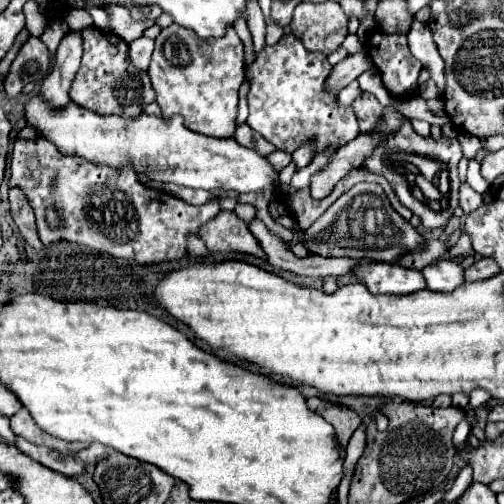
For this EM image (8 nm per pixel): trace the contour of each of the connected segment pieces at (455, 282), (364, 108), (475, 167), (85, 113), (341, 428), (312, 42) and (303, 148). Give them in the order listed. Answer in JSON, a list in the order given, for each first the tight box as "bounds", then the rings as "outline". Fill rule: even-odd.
[{"bounds":[422,259,464,291],"outline":[[[438,259],[438,261],[434,261],[422,269],[426,285],[432,291],[456,289],[464,281],[462,273],[464,273],[462,265],[458,261],[452,261],[452,259]]]},{"bounds":[352,93,384,133],"outline":[[[360,93],[360,97],[356,97],[356,101],[352,103],[352,109],[360,121],[360,133],[368,133],[376,127],[384,107],[372,93]]]},{"bounds":[466,159,488,193],"outline":[[[470,159],[470,163],[468,163],[468,177],[466,177],[466,181],[478,191],[478,193],[484,193],[484,191],[488,191],[488,183],[480,177],[480,163],[476,161],[476,159]]]},{"bounds":[26,93,278,193],"outline":[[[38,93],[26,103],[26,123],[36,129],[38,137],[54,143],[62,155],[82,157],[90,163],[114,169],[132,167],[138,175],[146,175],[158,183],[176,183],[206,191],[222,187],[238,193],[264,191],[278,185],[278,173],[266,157],[238,145],[232,137],[216,139],[190,131],[182,125],[180,115],[174,115],[170,121],[146,113],[128,119],[120,115],[98,115],[76,103],[54,107]]]},{"bounds":[306,397,362,449],"outline":[[[316,397],[314,399],[308,399],[306,403],[308,403],[310,411],[322,415],[336,429],[336,439],[338,439],[340,447],[346,449],[350,435],[362,425],[362,419],[358,417],[358,413],[352,411],[350,407],[346,407],[346,405],[332,407],[332,405],[324,403],[322,399],[316,399]]]},{"bounds":[290,3,348,55],"outline":[[[300,3],[294,9],[290,23],[292,33],[308,51],[320,51],[324,55],[334,53],[348,33],[348,17],[340,3]]]},{"bounds":[292,139,316,167],"outline":[[[308,139],[306,143],[302,143],[294,153],[292,153],[292,159],[296,161],[296,165],[298,167],[304,167],[304,165],[308,165],[310,161],[312,161],[312,155],[316,153],[316,143],[314,143],[314,139]]]}]

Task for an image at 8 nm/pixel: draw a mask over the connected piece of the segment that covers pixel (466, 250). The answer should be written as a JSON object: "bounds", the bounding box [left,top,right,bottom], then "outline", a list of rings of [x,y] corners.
{"bounds":[450,233,472,258],"outline":[[[463,233],[458,242],[450,249],[450,253],[454,258],[468,256],[472,252],[471,240],[467,233]]]}

